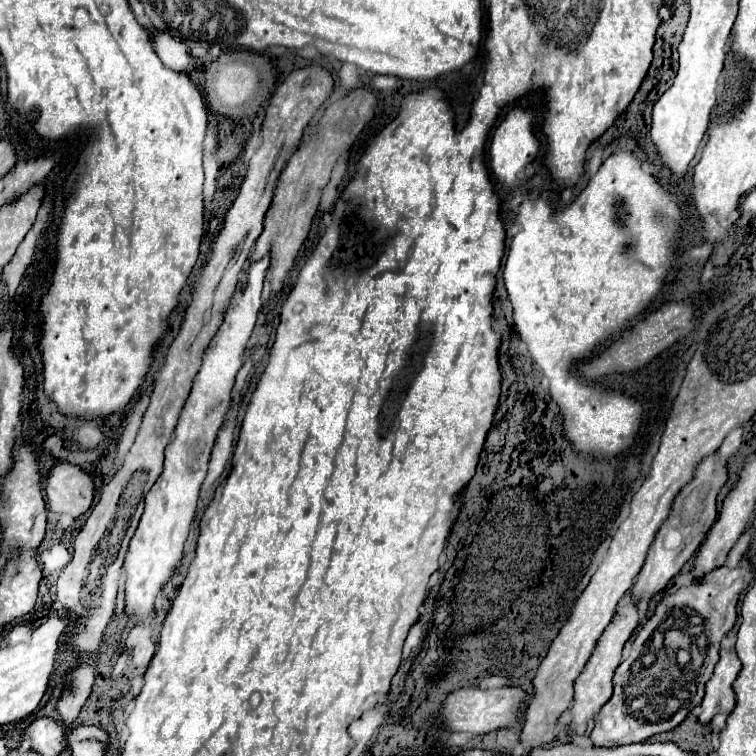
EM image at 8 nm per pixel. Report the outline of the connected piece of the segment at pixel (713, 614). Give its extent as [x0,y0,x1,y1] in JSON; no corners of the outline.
[636,558,752,672]

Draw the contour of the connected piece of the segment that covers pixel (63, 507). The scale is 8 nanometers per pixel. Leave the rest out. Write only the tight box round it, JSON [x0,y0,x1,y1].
[46,462,94,518]

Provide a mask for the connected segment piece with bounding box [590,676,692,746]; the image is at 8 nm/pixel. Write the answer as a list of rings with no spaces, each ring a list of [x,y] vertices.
[[[616,676],[612,698],[608,700],[608,704],[604,704],[604,710],[596,714],[594,730],[590,732],[590,740],[594,746],[622,746],[642,742],[654,734],[676,728],[692,710],[692,706],[682,706],[668,720],[662,720],[658,724],[640,724],[632,714],[628,714],[626,694],[620,682],[620,676]]]

